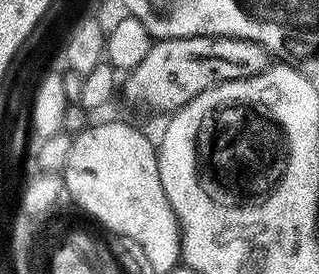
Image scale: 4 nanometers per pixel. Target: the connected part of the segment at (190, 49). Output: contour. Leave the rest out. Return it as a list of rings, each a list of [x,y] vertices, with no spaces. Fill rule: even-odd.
[[[200,35],[158,39],[149,52],[123,79],[123,95],[133,107],[176,113],[216,83],[255,77],[271,66],[269,50],[237,35]]]

